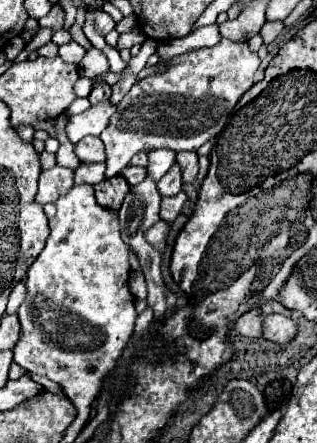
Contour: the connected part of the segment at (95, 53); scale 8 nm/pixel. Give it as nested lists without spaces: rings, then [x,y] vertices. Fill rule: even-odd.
[[[90,49],[90,51],[84,55],[82,63],[78,65],[80,75],[82,75],[82,77],[90,77],[90,79],[98,77],[98,73],[104,73],[108,67],[110,67],[110,65],[108,65],[108,59],[106,59],[98,49]]]

